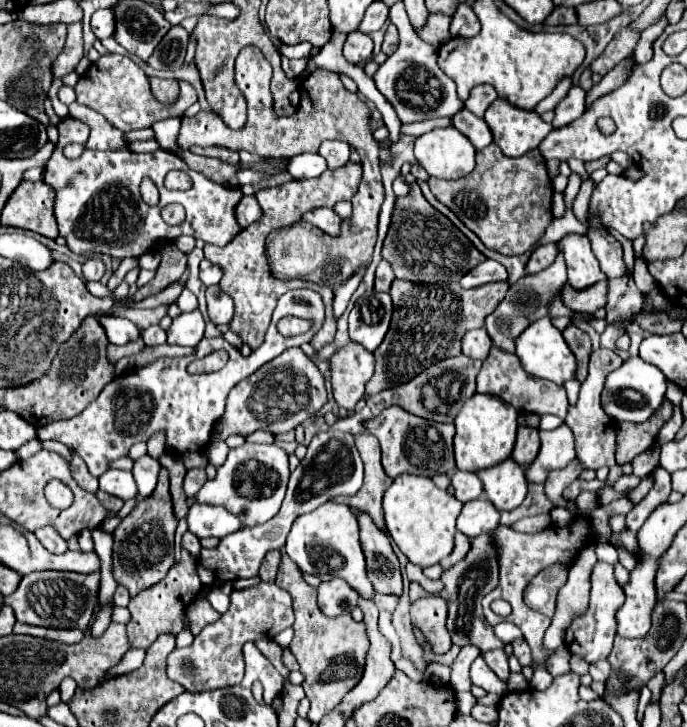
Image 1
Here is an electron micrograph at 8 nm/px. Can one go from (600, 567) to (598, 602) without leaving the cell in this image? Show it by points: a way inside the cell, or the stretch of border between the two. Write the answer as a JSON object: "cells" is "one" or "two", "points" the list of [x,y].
{"cells":"one","points":[[601,585]]}

